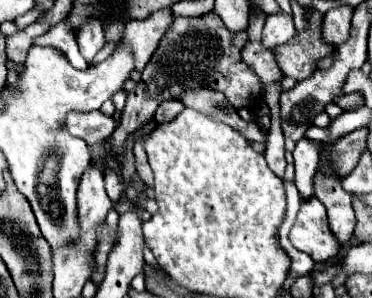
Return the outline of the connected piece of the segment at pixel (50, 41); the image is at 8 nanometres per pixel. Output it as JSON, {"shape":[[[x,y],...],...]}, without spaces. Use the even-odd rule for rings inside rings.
{"shape":[[[60,21],[58,25],[54,25],[48,33],[36,37],[36,41],[32,41],[32,43],[34,45],[50,45],[50,47],[56,47],[56,49],[64,51],[66,57],[68,57],[68,61],[76,69],[86,69],[88,67],[88,63],[84,61],[84,57],[78,51],[78,45],[76,45],[76,39],[74,39],[70,27],[64,21]]]}

